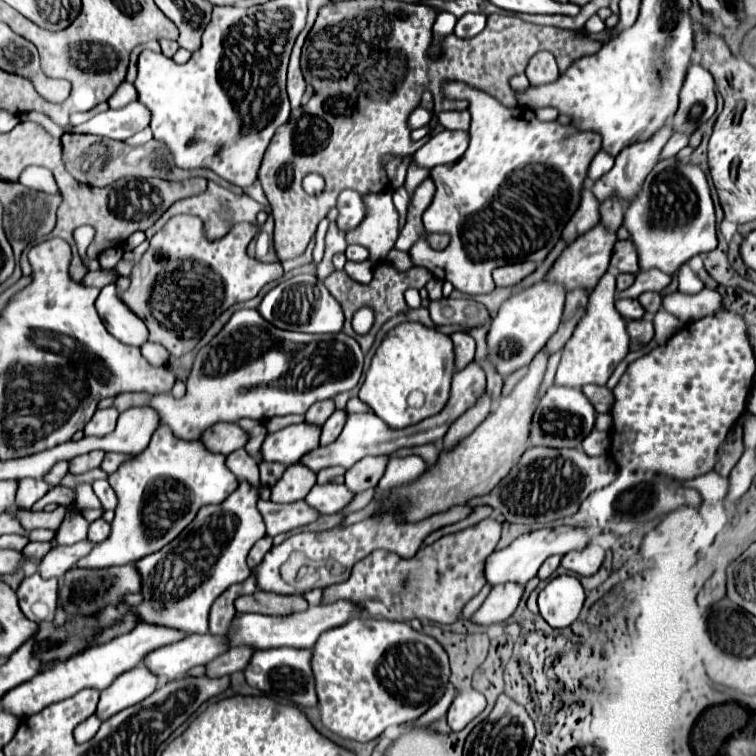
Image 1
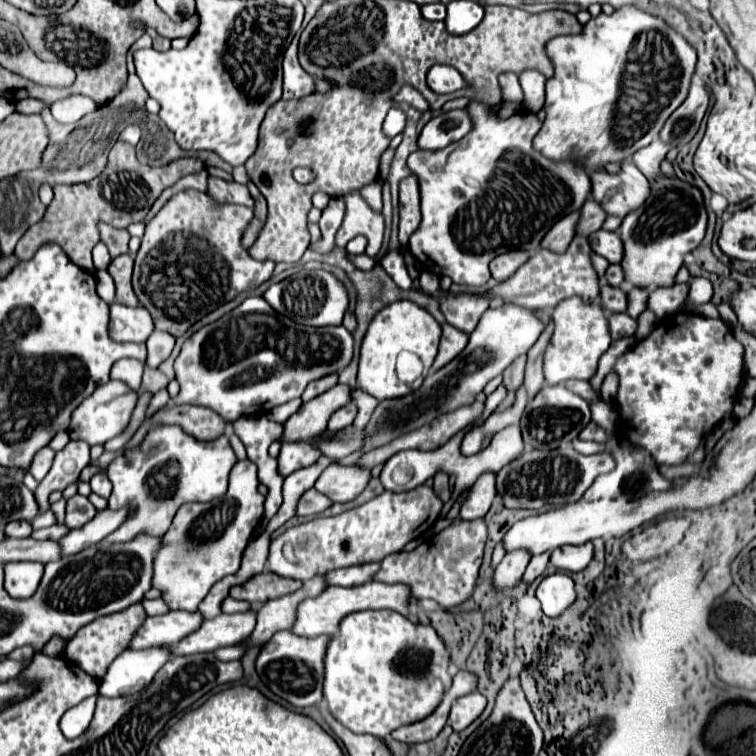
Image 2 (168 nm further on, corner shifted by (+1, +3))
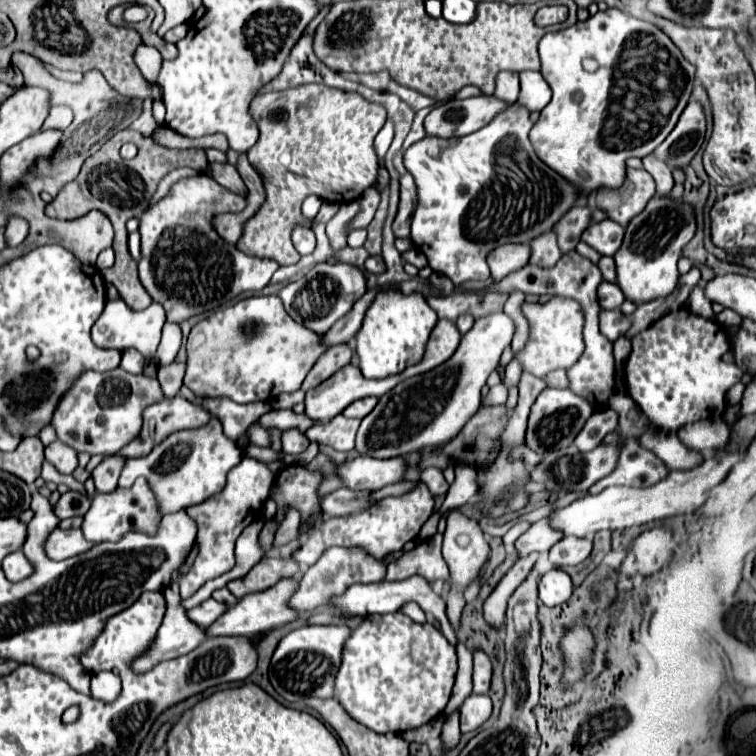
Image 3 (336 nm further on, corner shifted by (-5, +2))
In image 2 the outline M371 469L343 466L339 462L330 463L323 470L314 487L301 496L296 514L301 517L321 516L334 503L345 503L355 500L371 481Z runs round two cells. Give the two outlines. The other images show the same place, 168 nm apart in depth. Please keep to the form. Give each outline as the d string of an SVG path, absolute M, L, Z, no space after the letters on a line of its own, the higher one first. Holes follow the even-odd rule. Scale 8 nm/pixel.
M332 461L317 478L314 488L334 503L345 503L355 500L371 479L370 468L358 467L357 464L343 466Z
M312 487L301 496L296 514L301 517L321 516L332 504L334 504L333 500Z

